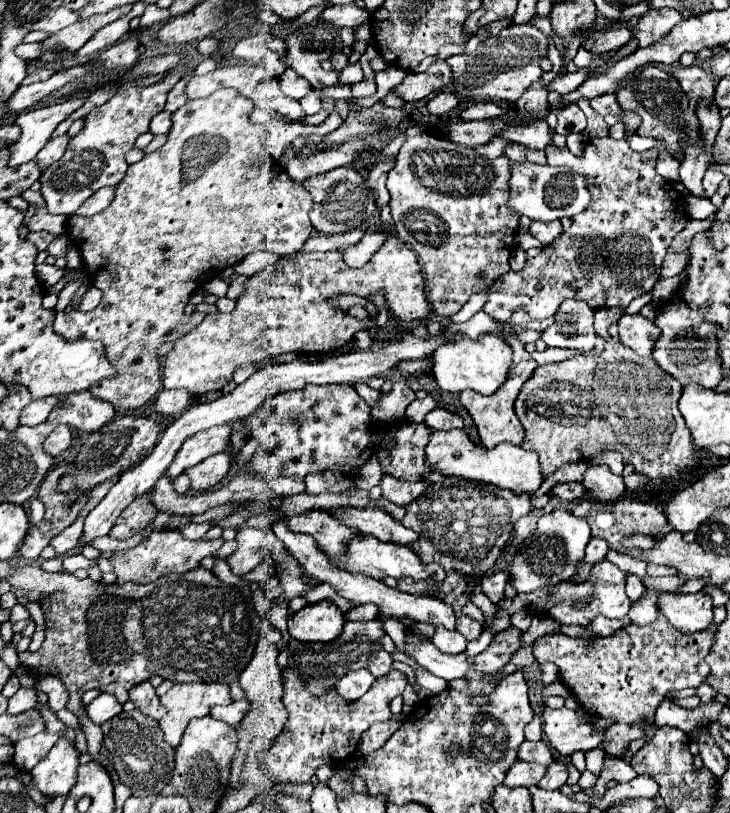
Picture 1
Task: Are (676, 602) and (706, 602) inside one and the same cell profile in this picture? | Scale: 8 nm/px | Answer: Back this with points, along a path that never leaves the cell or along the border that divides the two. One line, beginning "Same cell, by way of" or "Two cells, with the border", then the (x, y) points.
Same cell, by way of (707, 600)

